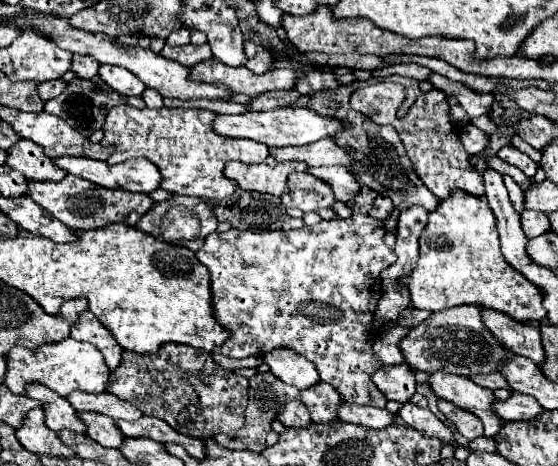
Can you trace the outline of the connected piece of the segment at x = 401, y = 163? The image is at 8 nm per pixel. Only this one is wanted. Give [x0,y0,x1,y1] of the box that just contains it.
[309,87,441,213]

